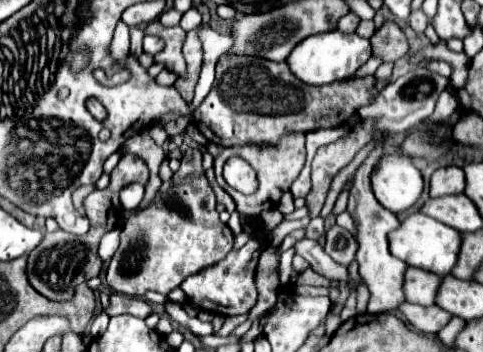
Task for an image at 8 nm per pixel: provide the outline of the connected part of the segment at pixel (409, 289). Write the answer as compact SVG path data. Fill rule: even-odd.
M407 268L403 276L403 292L405 300L421 306L435 304L435 294L441 284L441 278L433 272L425 272L421 268Z

